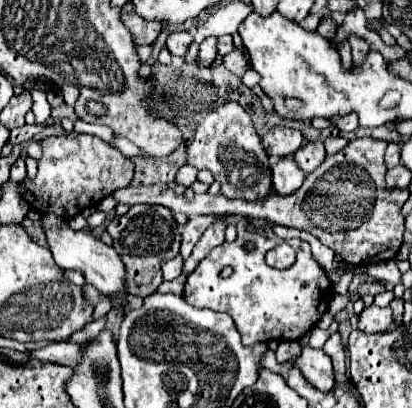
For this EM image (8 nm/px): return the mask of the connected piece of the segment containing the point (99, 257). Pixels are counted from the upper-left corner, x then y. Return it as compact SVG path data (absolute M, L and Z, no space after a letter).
M61 226L61 228L43 228L47 234L47 242L49 242L49 250L53 252L53 258L57 262L59 268L63 266L71 266L83 272L85 282L91 284L93 288L97 288L103 296L111 296L113 298L113 308L117 312L125 312L125 296L127 292L127 280L125 280L125 264L121 260L121 256L117 256L117 250L113 246L103 244L99 238L95 238L91 232L81 230L75 232L69 226Z

